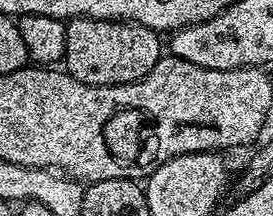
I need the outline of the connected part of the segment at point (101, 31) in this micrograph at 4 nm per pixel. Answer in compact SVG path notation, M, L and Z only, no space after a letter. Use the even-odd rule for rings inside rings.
M74 17L66 24L67 47L63 62L64 72L79 83L95 87L126 85L143 79L163 56L163 37L154 29L134 21L108 21L94 17Z

